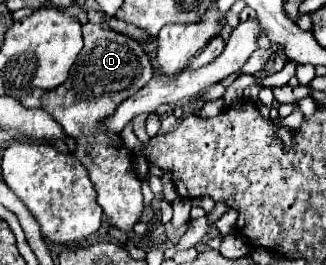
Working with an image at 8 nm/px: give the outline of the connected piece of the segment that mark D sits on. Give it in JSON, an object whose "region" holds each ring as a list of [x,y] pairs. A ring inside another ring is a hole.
{"region":[[[86,22],[82,26],[82,34],[84,34],[84,48],[78,54],[76,62],[72,64],[66,82],[46,92],[32,90],[22,100],[22,104],[44,108],[64,128],[64,132],[74,138],[76,141],[74,155],[88,170],[94,188],[98,192],[98,204],[102,206],[104,214],[124,234],[132,234],[134,224],[140,220],[144,210],[140,180],[132,168],[134,156],[130,156],[128,150],[120,150],[122,140],[118,136],[98,134],[96,138],[94,124],[100,118],[112,114],[114,108],[120,102],[124,102],[124,98],[136,94],[136,90],[140,90],[144,84],[150,82],[152,64],[136,40],[116,30],[108,30],[102,24]]]}

